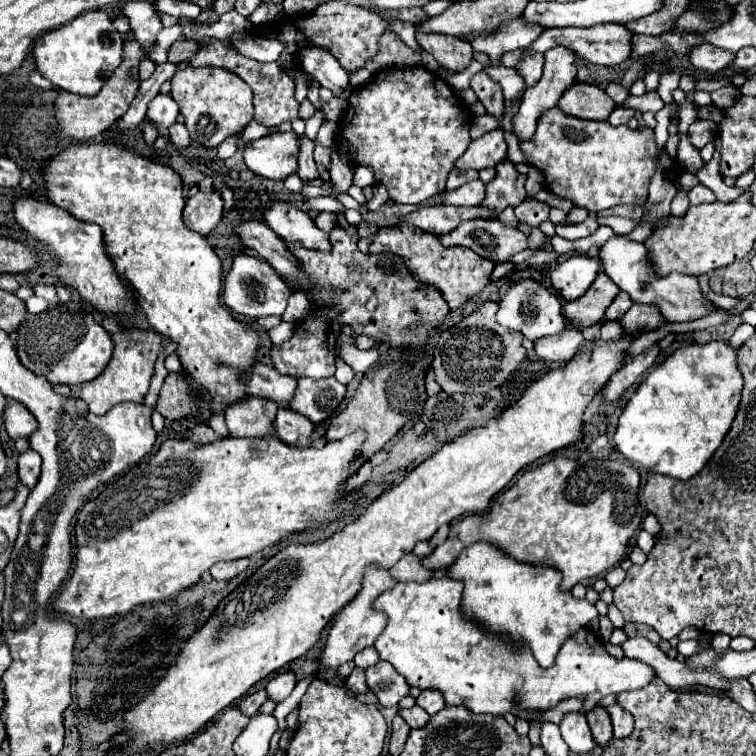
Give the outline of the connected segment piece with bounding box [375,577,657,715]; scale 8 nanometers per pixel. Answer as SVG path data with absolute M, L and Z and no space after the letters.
M431 577L425 583L395 585L393 589L379 595L379 599L375 601L375 607L389 615L385 631L375 641L379 657L383 661L389 661L411 687L441 691L447 705L465 705L473 713L517 715L519 711L539 713L545 709L553 709L565 699L583 697L585 711L591 711L605 695L643 689L657 679L657 673L651 665L629 657L617 659L609 655L601 639L597 639L595 643L595 633L589 627L581 627L577 633L573 633L573 637L567 637L565 645L555 657L555 663L549 669L541 669L525 641L509 641L507 637L499 637L497 633L487 631L481 623L465 619L465 615L461 613L461 597L461 581L453 581L451 577Z

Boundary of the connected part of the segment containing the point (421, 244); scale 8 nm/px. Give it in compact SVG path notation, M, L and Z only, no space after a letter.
M401 223L395 227L381 227L375 233L373 243L369 245L369 253L381 253L381 251L399 253L405 259L407 267L413 271L413 275L419 277L419 281L431 283L443 293L451 309L463 307L471 297L475 297L481 289L485 289L491 283L491 273L495 267L493 261L479 257L471 249L457 247L457 245L445 247L439 235L425 233L423 229L417 229L415 225L409 223Z

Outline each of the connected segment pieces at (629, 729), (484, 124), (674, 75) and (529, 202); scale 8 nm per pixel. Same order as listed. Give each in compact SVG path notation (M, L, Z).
M611 705L607 707L609 715L611 715L611 721L613 721L613 731L615 731L615 737L617 739L625 739L633 733L635 729L635 721L633 721L633 715L627 711L627 709L621 709L621 705Z
M481 115L473 121L471 125L471 139L477 139L481 135L485 135L491 129L497 129L501 125L501 117L489 117L489 115Z
M677 71L661 74L657 92L661 99L663 99L665 105L673 101L672 92L678 87L680 78L681 74L677 73Z
M525 199L521 205L515 207L515 215L529 227L541 227L541 223L549 219L549 209L551 207L547 203L541 203L537 199Z

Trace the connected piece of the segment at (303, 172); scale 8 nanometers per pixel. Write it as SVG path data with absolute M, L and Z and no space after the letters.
M301 135L301 153L299 153L299 169L297 175L307 183L307 179L315 179L317 175L317 165L313 161L313 141L307 135Z

